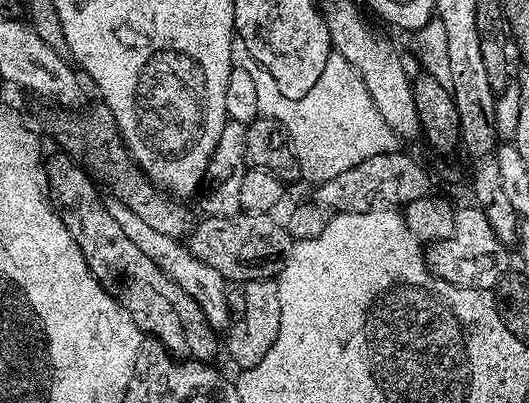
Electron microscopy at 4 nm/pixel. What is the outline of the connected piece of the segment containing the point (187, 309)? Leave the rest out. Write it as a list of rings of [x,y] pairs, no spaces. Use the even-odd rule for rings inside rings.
[[[56,151],[52,158],[44,161],[44,174],[48,180],[48,190],[52,193],[52,197],[55,197],[59,212],[64,214],[68,228],[72,229],[74,243],[78,243],[80,255],[86,259],[87,267],[98,279],[101,287],[122,306],[130,315],[130,319],[134,319],[136,326],[149,338],[159,341],[177,359],[215,362],[216,352],[219,349],[221,352],[222,345],[221,342],[220,345],[216,342],[217,330],[212,328],[206,315],[202,315],[202,307],[198,307],[198,303],[194,303],[194,299],[190,299],[190,295],[186,295],[186,291],[182,291],[182,287],[178,287],[178,283],[170,279],[170,275],[166,275],[166,271],[158,267],[158,263],[154,263],[154,259],[149,259],[122,232],[122,227],[118,227],[114,215],[110,215],[105,198],[103,196],[100,198],[101,190],[87,168],[75,156],[64,151]]]

